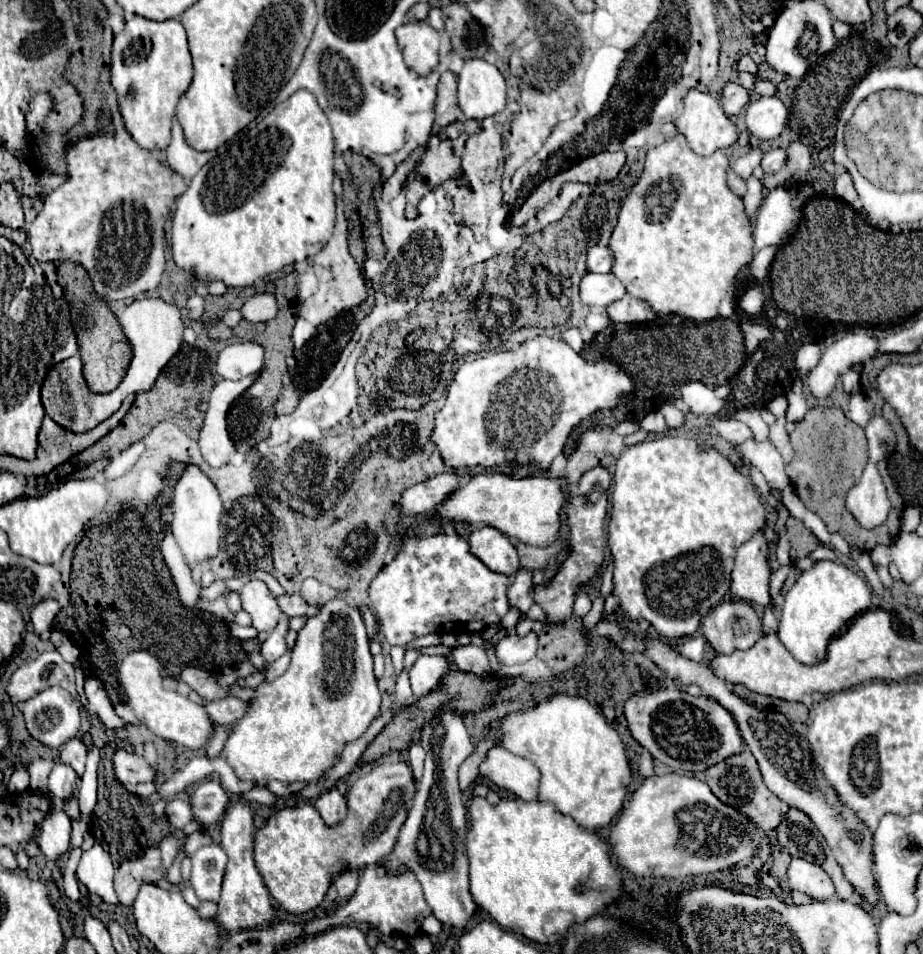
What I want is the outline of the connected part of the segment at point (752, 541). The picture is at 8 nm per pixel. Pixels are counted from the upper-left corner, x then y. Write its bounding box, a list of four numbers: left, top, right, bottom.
[730,527,770,607]

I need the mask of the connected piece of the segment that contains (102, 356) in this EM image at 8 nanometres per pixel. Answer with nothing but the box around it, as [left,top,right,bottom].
[56,261,126,393]

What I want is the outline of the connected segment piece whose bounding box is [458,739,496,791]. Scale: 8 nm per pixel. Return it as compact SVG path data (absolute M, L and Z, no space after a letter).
M484 739L484 741L480 741L478 747L476 747L476 751L460 765L458 783L460 783L460 789L462 789L462 791L470 789L472 783L478 779L478 765L480 765L480 761L484 759L484 753L486 753L490 747L494 747L494 745L496 745L494 739Z

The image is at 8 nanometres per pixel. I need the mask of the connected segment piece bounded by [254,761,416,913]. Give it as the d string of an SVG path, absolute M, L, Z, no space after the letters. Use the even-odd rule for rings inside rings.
M376 763L350 787L348 815L336 827L326 827L308 801L270 815L268 823L254 837L256 867L270 895L288 913L308 913L318 907L332 877L346 869L376 865L394 849L414 793L416 781L406 763Z

